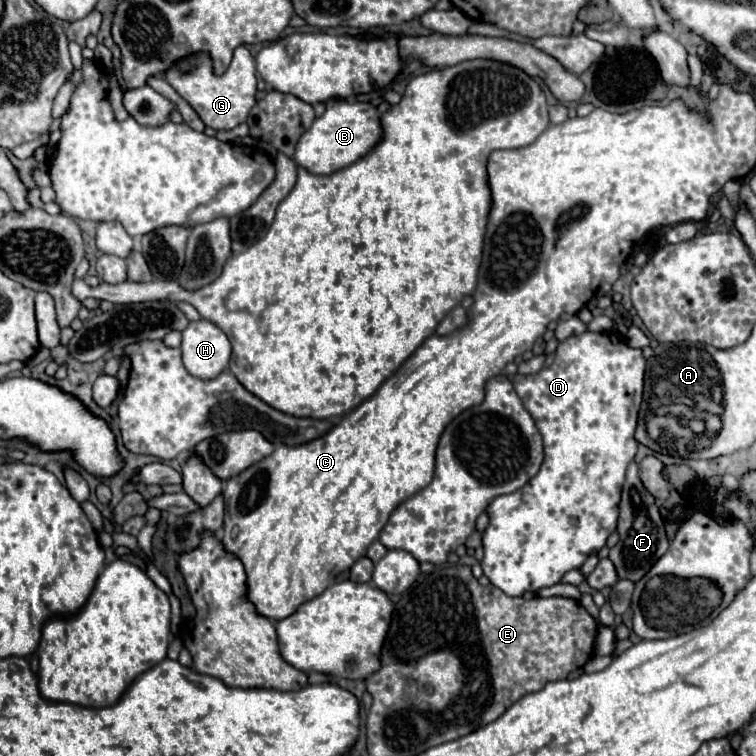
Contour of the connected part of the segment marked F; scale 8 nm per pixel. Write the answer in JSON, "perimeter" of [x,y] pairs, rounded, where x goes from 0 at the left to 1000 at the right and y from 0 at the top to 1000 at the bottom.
{"perimeter":[[[833,612],[828,623],[828,639],[825,639],[823,663],[820,663],[817,708],[820,708],[820,718],[815,718],[812,726],[807,726],[807,742],[815,750],[817,766],[831,766],[836,771],[847,769],[862,753],[862,747],[884,729],[884,721],[886,721],[878,702],[878,689],[865,665],[865,657],[854,649],[854,644],[844,634],[841,612]]]}

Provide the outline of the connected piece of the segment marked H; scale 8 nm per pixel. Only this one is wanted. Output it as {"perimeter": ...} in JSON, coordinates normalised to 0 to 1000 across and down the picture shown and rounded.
{"perimeter":[[[257,425],[241,440],[241,475],[251,496],[283,501],[302,488],[307,456],[302,446],[278,425]]]}

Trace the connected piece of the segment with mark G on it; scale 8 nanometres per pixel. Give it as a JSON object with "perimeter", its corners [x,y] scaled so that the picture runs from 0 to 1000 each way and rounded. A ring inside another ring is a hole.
{"perimeter":[[[317,60],[310,65],[307,83],[294,99],[283,97],[280,75],[275,67],[262,67],[251,70],[235,81],[228,83],[225,91],[217,94],[217,104],[235,118],[238,128],[251,136],[251,142],[262,149],[262,155],[272,163],[272,168],[283,168],[288,173],[294,171],[307,171],[317,163],[325,160],[328,147],[339,136],[339,89],[336,89],[336,75],[333,70]]]}

